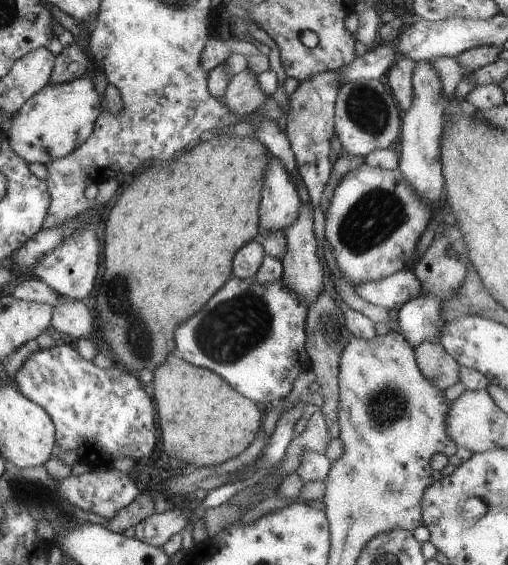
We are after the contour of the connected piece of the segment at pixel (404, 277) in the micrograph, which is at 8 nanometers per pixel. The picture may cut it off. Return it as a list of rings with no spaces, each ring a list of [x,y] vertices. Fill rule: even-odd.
[[[401,269],[377,281],[365,281],[352,287],[355,295],[363,301],[388,310],[395,305],[403,305],[420,294],[420,283],[409,269]]]

